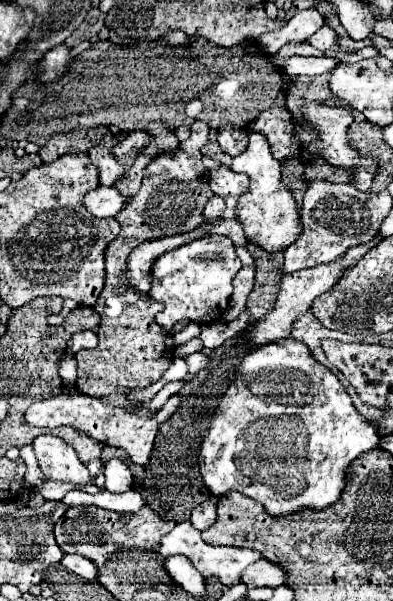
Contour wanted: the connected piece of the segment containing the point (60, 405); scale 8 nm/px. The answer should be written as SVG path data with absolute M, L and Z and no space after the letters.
M71 389L71 391L63 391L59 393L57 397L51 397L51 399L45 399L45 401L39 401L39 403L33 403L29 409L27 409L27 423L31 425L37 425L37 427L47 427L47 429L55 429L55 427L61 427L61 425L69 425L73 427L77 433L85 433L89 435L91 439L95 439L97 443L101 445L109 445L109 447L119 447L119 449L125 449L129 459L137 465L145 465L147 459L149 459L149 453L151 453L151 447L153 447L153 439L157 435L157 429L159 425L169 419L177 405L181 403L181 397L179 395L173 395L167 405L157 411L157 415L151 419L149 417L149 409L143 407L143 409L137 409L135 413L127 413L119 407L109 407L105 403L101 403L99 399L95 397L87 397L87 395L79 395L79 391Z

